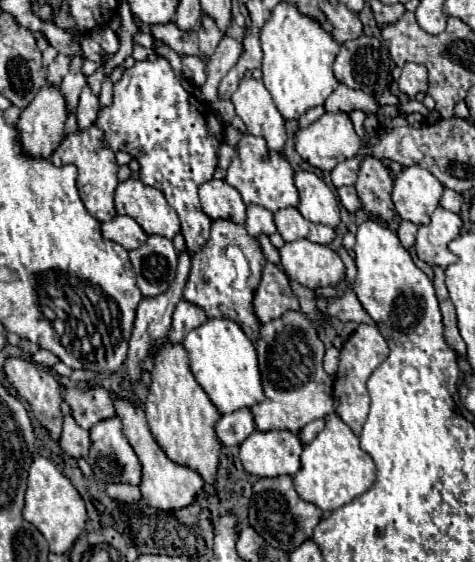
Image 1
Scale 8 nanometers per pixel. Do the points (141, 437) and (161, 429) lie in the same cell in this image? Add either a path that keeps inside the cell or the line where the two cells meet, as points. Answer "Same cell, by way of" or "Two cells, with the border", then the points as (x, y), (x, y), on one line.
Two cells, with the border (143, 404), (150, 431), (158, 445), (164, 450), (164, 453), (172, 461), (187, 465), (194, 469), (194, 471), (197, 471), (205, 482)

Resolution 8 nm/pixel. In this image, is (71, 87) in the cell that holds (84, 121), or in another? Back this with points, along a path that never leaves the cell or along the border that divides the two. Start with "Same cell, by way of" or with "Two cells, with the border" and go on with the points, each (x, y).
Two cells, with the border (76, 111), (78, 108), (81, 92), (87, 84)

